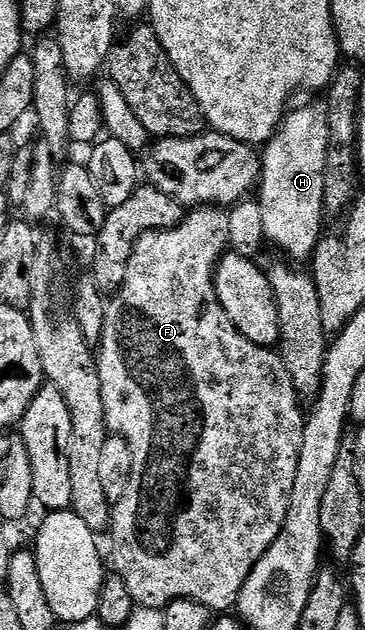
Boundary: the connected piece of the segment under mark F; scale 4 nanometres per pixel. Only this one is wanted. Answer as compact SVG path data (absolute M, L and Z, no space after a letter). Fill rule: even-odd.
M200 205L194 209L188 210L183 216L183 222L179 223L173 229L168 231L150 231L147 235L142 235L135 242L135 252L131 254L131 260L127 266L125 273L125 281L118 291L110 296L107 312L105 313L105 329L101 341L97 345L97 362L99 365L99 376L101 377L101 401L105 401L105 421L110 434L119 435L131 447L133 453L133 473L129 477L129 489L125 489L125 497L121 497L121 501L114 504L111 513L111 525L109 528L109 536L111 535L111 559L115 562L113 571L120 575L122 581L128 586L129 593L132 594L134 602L139 607L154 607L162 609L170 605L178 599L192 599L201 605L205 605L213 613L227 613L227 611L236 606L239 601L239 594L245 585L245 581L249 581L249 573L253 573L253 569L257 565L257 561L261 561L261 557L273 545L273 541L277 541L277 537L281 533L281 529L285 525L285 517L289 513L289 505L293 497L293 481L297 477L297 461L301 457L301 445L303 444L303 424L305 422L305 411L299 408L301 397L295 391L293 381L289 377L289 373L285 369L283 359L280 357L278 350L270 347L262 347L253 341L249 341L249 337L245 337L233 325L233 321L229 321L229 317L225 313L225 309L218 302L217 293L215 292L215 265L228 254L230 241L229 237L229 221L230 217L224 208L214 205Z

